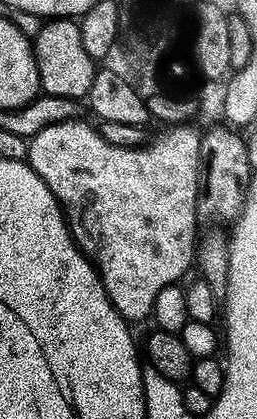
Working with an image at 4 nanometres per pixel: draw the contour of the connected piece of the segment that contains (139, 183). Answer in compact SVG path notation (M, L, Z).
M73 119L70 121L63 121L62 123L54 123L54 127L46 127L46 131L38 131L38 135L34 135L28 141L28 156L26 158L27 164L32 166L32 169L41 179L46 183L46 187L55 195L57 201L60 203L61 209L64 211L64 219L68 223L68 231L72 234L72 240L76 242L76 248L80 250L81 253L84 254L85 257L88 258L89 261L92 262L97 273L100 274L100 282L104 284L104 289L108 292L108 297L112 301L112 306L118 310L121 317L124 318L125 321L129 323L135 323L139 317L148 317L151 314L152 308L154 307L154 303L158 299L158 291L162 291L166 287L170 287L171 285L177 284L181 279L180 276L183 275L184 272L187 271L188 268L193 268L194 258L198 253L198 233L196 237L196 225L198 226L198 198L202 192L202 162L200 160L200 138L202 136L201 130L198 128L195 129L195 124L192 123L181 123L178 125L168 125L167 127L161 128L164 129L160 134L157 135L156 138L153 139L152 145L145 144L143 147L127 149L126 147L120 146L111 146L110 143L106 143L106 140L102 139L99 131L96 127L91 125L88 126L84 119Z

